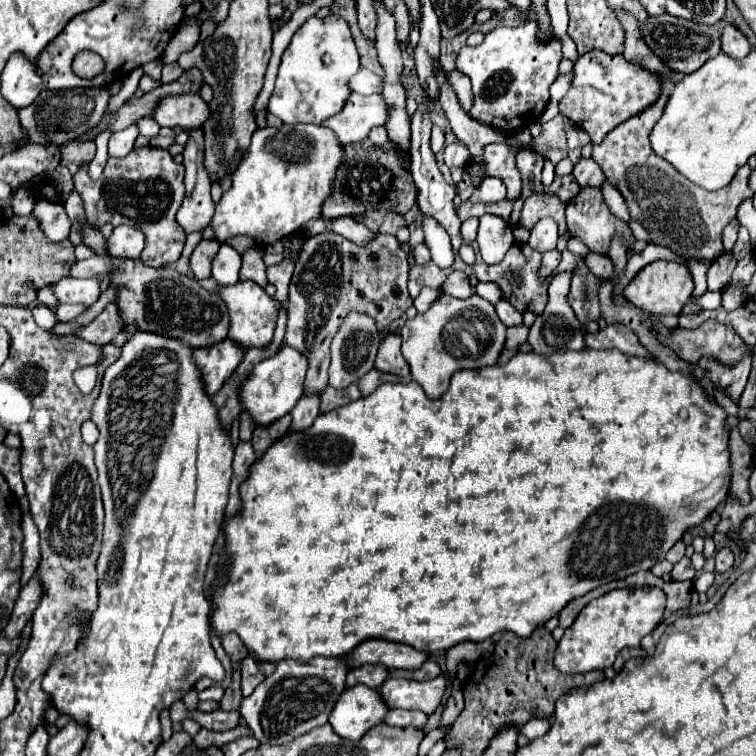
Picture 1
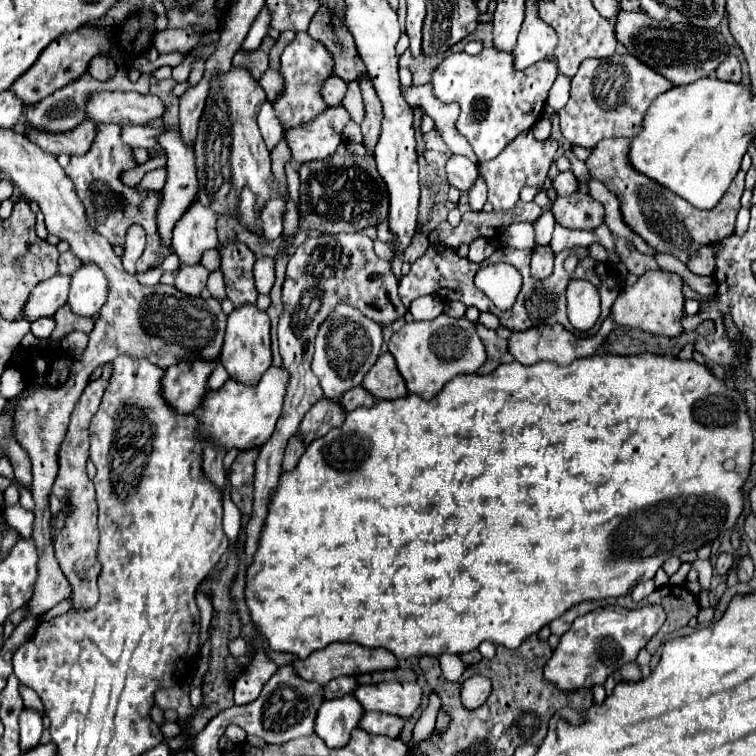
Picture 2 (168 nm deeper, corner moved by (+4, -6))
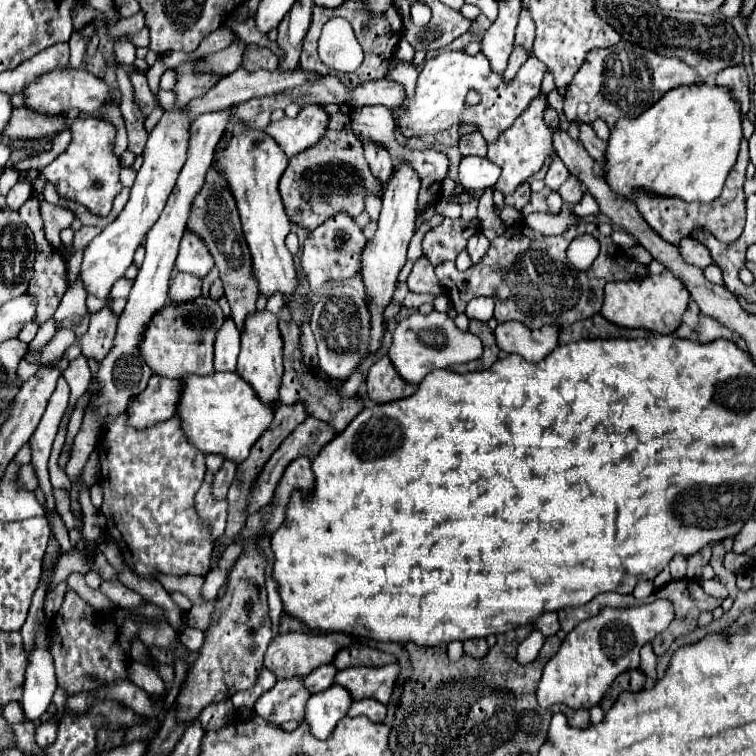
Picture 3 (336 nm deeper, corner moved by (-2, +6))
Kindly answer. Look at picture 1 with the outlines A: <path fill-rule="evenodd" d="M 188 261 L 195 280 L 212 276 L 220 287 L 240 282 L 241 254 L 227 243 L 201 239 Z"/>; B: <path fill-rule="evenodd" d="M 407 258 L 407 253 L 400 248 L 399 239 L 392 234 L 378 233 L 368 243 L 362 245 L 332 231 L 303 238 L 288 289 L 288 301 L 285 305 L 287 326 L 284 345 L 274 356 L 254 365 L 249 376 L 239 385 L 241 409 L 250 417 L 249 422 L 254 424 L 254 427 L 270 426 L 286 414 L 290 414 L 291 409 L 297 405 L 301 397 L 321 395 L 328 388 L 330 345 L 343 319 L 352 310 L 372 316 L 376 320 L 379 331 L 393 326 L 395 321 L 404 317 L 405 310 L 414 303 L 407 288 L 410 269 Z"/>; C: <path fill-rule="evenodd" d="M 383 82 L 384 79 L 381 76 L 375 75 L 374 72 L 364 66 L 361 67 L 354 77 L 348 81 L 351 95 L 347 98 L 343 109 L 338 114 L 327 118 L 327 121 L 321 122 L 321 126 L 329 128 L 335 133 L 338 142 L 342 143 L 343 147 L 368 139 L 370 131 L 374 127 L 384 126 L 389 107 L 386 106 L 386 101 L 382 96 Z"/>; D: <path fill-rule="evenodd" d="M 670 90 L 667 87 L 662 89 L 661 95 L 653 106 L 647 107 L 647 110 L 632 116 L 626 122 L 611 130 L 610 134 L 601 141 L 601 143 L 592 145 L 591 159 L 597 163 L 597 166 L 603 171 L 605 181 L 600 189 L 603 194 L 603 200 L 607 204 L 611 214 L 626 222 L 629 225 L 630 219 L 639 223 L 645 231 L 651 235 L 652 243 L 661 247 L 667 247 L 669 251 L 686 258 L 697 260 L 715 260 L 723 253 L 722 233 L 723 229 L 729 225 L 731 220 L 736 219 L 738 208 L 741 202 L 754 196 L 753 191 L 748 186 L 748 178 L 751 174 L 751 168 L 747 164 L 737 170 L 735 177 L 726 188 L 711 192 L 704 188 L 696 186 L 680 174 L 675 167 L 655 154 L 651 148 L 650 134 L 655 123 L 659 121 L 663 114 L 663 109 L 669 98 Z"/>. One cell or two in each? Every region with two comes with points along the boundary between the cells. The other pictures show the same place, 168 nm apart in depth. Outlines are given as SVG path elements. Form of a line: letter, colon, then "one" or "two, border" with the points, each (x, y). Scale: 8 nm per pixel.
A: two, border (222, 243), (211, 261), (212, 275)
B: two, border (284, 345), (289, 345), (306, 357), (307, 366), (302, 385), (302, 396)
C: two, border (351, 93), (356, 92), (363, 95), (381, 93)
D: two, border (605, 179), (622, 196), (630, 218)

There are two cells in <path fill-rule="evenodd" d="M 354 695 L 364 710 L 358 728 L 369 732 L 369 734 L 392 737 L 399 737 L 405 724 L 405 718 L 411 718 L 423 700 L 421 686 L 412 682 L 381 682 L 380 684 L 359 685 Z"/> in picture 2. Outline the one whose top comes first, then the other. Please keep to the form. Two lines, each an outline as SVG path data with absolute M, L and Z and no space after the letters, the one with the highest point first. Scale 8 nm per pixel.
M412 682L359 685L354 695L364 712L386 712L403 719L411 718L423 700L421 686Z
M364 712L358 728L369 734L399 737L405 724L405 719L386 712Z

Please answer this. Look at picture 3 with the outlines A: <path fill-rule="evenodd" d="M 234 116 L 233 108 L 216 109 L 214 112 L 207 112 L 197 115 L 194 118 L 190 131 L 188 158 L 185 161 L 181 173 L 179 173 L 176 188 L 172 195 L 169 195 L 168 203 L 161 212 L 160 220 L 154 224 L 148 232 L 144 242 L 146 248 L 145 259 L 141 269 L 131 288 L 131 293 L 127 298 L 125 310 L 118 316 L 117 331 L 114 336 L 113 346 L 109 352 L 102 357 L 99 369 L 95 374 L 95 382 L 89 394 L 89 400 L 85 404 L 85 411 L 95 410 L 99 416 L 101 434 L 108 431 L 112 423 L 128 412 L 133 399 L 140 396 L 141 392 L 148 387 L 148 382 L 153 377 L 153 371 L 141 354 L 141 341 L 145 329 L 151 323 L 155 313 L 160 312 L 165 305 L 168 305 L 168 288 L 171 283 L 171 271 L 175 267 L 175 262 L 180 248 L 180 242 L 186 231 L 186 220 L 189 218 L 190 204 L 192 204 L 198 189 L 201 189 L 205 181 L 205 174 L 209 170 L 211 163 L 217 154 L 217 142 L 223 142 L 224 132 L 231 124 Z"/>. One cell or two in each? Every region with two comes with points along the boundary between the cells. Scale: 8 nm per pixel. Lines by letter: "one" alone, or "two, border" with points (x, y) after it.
A: one

